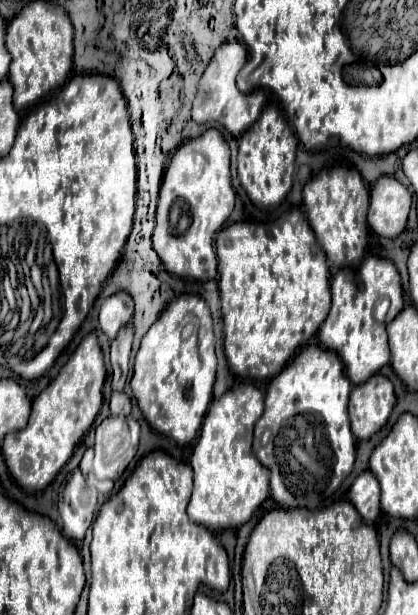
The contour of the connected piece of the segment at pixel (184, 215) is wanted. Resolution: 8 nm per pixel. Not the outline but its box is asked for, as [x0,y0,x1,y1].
[153,130,235,280]

